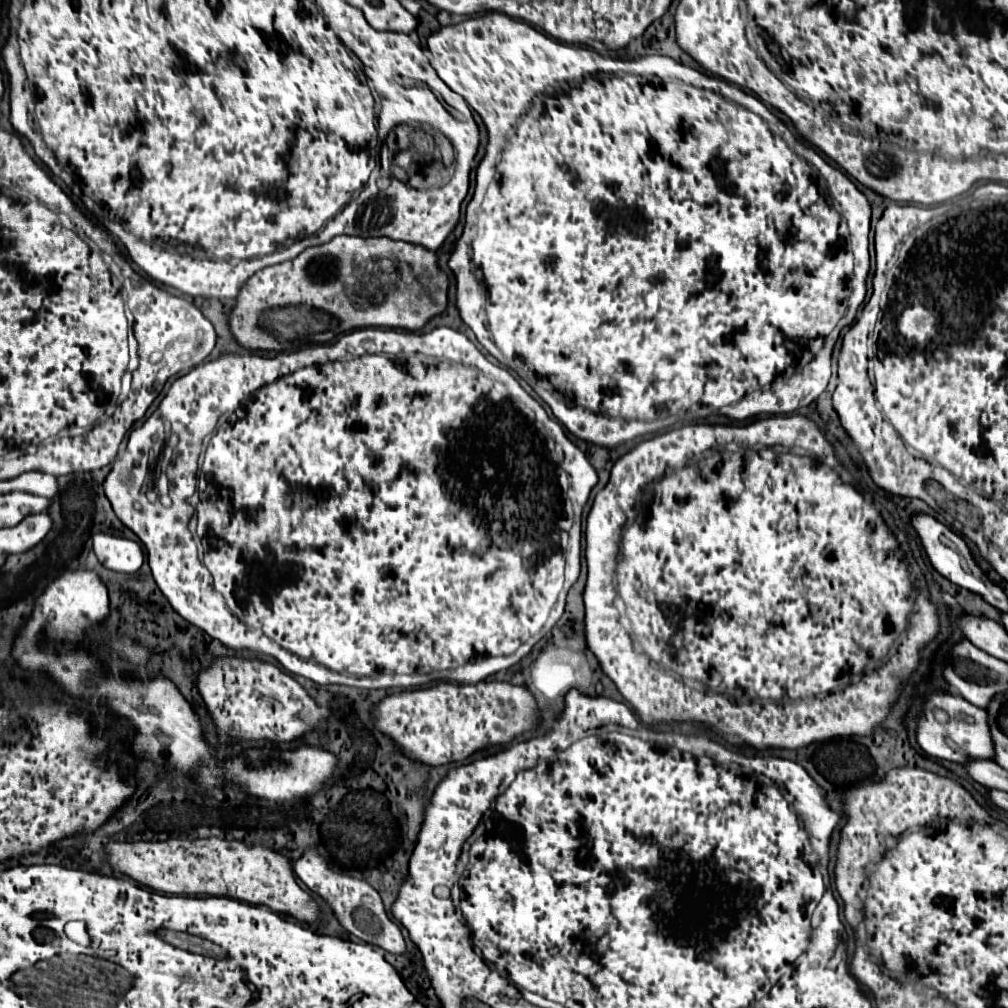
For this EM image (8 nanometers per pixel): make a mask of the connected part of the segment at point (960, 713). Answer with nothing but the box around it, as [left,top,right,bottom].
[916,693,994,765]

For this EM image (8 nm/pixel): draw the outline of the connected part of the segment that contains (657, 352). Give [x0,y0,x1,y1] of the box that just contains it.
[428,13,871,447]

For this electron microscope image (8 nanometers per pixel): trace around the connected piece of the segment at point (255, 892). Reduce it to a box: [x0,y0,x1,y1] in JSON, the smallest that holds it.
[106,839,320,923]

